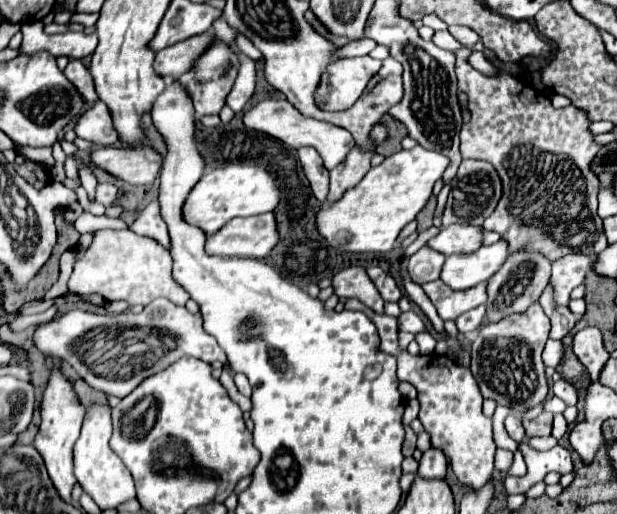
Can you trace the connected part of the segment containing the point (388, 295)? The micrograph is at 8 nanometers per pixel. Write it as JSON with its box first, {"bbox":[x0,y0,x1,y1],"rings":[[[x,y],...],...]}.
{"bbox":[367,266,403,302],"rings":[[[373,266],[373,268],[367,268],[367,276],[371,278],[371,282],[375,284],[375,288],[379,290],[379,294],[381,294],[381,298],[383,298],[385,302],[399,302],[399,298],[401,298],[403,294],[401,294],[401,290],[399,290],[399,286],[395,284],[395,280],[393,280],[391,274],[387,274],[387,272],[383,272],[381,268]]]}

